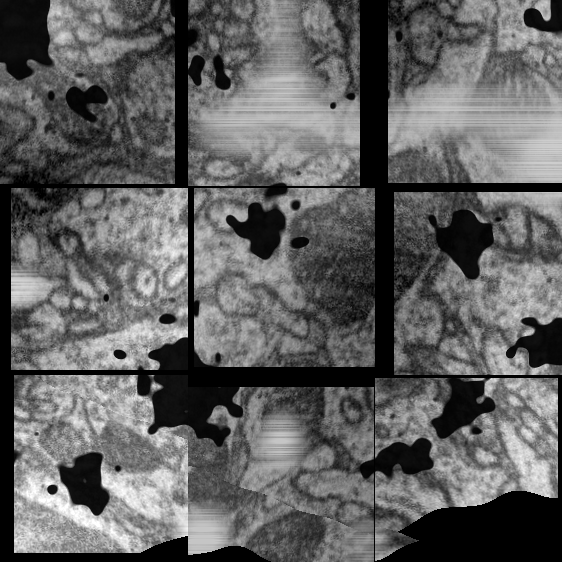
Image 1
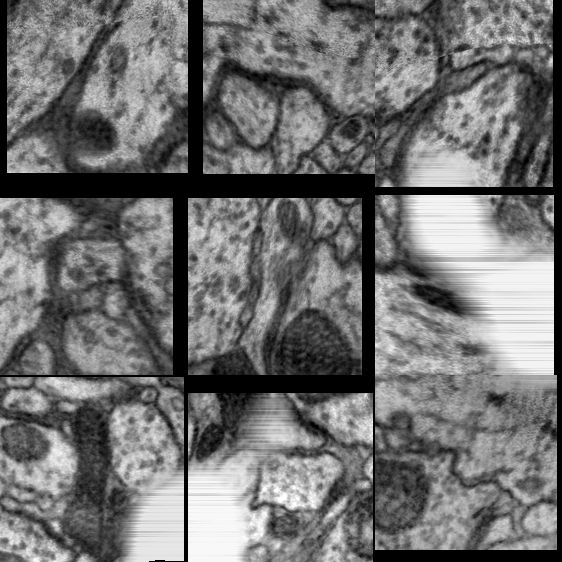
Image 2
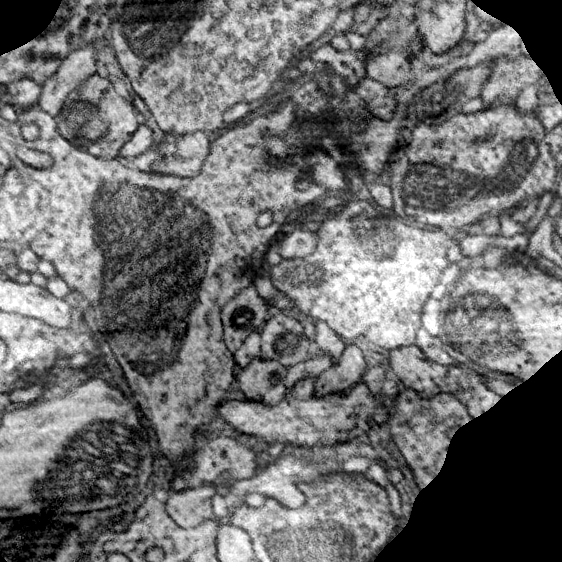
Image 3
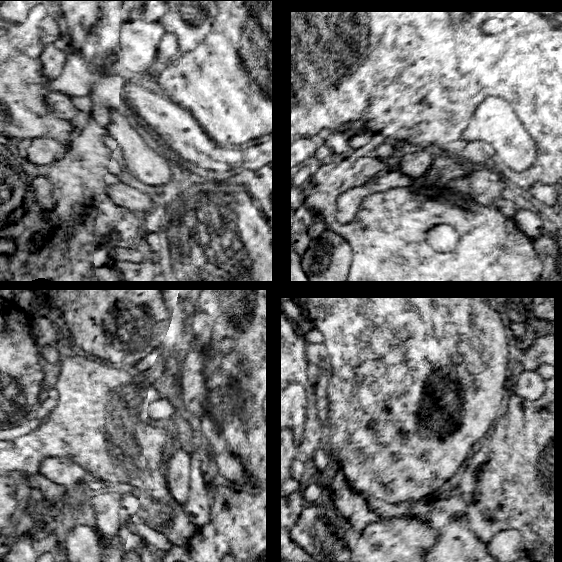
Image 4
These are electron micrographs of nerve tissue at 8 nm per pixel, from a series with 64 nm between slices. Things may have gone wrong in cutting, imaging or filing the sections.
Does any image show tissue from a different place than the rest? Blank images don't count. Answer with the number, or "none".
2

